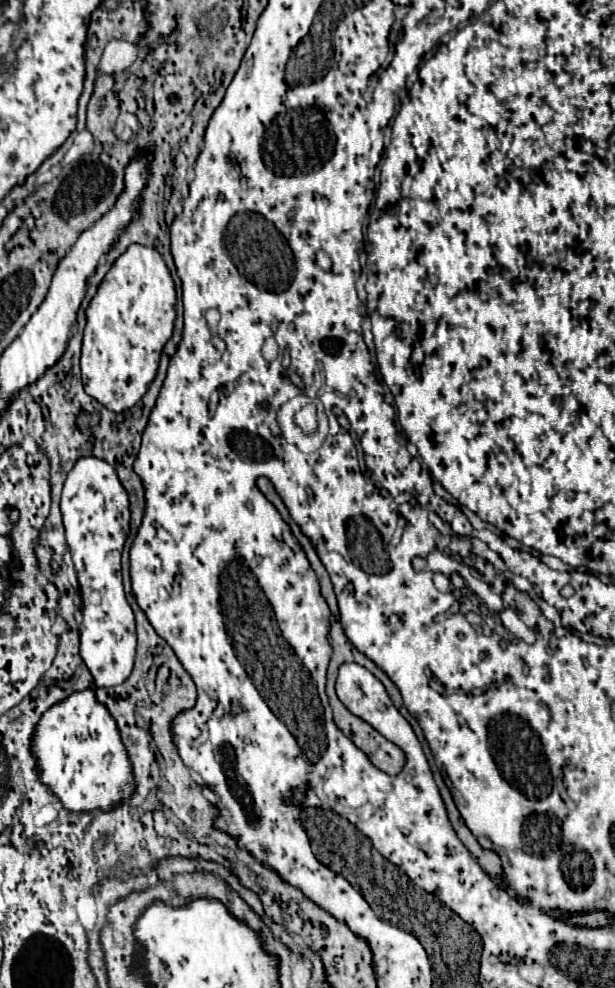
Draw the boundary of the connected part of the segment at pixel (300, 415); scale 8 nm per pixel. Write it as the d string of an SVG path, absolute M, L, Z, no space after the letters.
M309 402L305 408L301 408L301 410L295 414L295 422L299 422L305 432L315 432L317 426L319 426L319 420L317 420L317 406Z

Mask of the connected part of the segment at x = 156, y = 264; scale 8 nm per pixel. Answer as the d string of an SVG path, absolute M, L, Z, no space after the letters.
M131 244L107 272L87 308L81 374L91 398L113 412L129 410L143 398L157 376L161 350L171 338L175 304L175 282L163 256L151 246Z

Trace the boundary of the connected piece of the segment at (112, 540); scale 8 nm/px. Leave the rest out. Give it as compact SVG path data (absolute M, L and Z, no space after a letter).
M95 456L79 458L71 468L71 472L67 474L67 480L63 486L61 514L63 514L63 524L67 532L67 544L73 556L73 564L75 564L75 572L81 588L81 600L83 600L83 622L79 626L81 658L95 678L95 688L117 686L130 676L134 667L135 616L131 606L125 600L123 576L121 576L121 554L123 554L123 546L129 536L129 524L131 524L129 494L119 482L115 468Z

